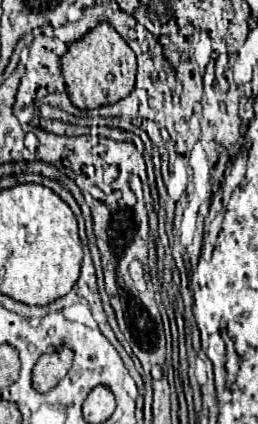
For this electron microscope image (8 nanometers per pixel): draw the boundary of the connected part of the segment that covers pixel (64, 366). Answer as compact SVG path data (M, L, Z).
M65 346L61 350L45 352L33 368L33 388L41 394L55 388L55 384L59 384L59 380L69 372L71 360L73 352Z

